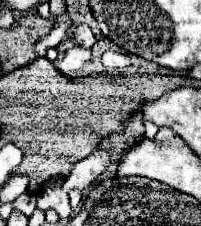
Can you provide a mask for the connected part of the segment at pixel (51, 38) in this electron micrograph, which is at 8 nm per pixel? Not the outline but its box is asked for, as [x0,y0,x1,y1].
[36,16,70,56]

